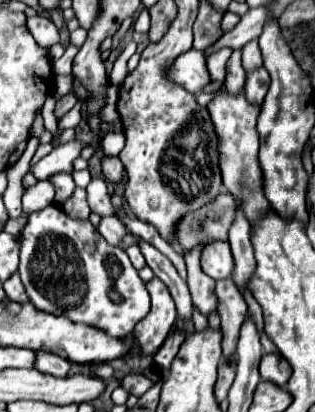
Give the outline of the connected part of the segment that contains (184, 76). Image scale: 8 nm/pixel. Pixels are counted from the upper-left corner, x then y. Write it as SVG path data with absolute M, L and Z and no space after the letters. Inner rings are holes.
M193 48L189 52L181 54L171 64L171 68L167 70L167 76L173 82L181 84L191 94L201 94L203 88L211 82L205 54L199 52L199 50L193 50Z

